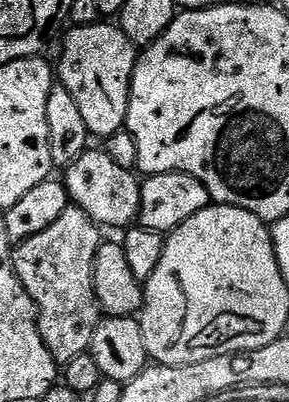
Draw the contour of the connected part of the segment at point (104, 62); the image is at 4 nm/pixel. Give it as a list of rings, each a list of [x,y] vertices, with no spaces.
[[[98,22],[82,28],[73,26],[68,30],[70,32],[65,36],[65,53],[62,54],[61,61],[56,61],[55,64],[56,75],[59,77],[59,83],[79,105],[79,110],[83,113],[83,122],[87,122],[90,137],[107,138],[126,127],[129,118],[129,91],[133,71],[137,65],[138,49],[131,42],[131,38],[123,34],[121,27],[113,22]]]

